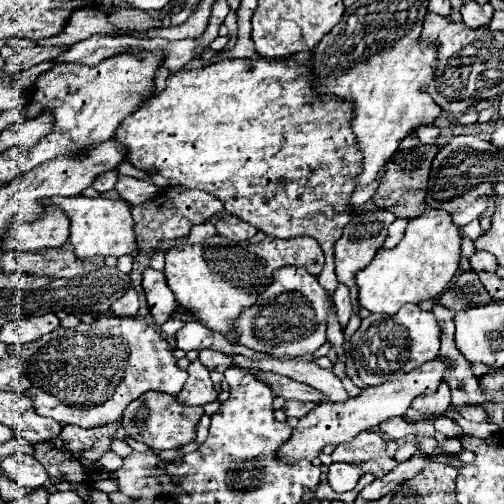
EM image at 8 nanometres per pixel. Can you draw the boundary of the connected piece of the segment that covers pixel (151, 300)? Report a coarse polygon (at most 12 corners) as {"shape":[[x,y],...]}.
{"shape":[[147,268],[143,290],[161,326],[177,306],[163,272]]}

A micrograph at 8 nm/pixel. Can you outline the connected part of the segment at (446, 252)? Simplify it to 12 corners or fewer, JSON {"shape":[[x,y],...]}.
{"shape":[[443,210],[411,218],[355,274],[359,304],[395,316],[439,296],[461,236]]}

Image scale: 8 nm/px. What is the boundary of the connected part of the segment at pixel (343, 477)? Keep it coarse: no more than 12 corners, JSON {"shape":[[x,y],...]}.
{"shape":[[355,464],[329,466],[335,492],[355,490],[363,472]]}

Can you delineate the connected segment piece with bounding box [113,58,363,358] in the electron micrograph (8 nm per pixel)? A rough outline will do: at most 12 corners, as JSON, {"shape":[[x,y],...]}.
{"shape":[[219,60],[127,116],[127,160],[333,246],[363,152],[309,66]]}

